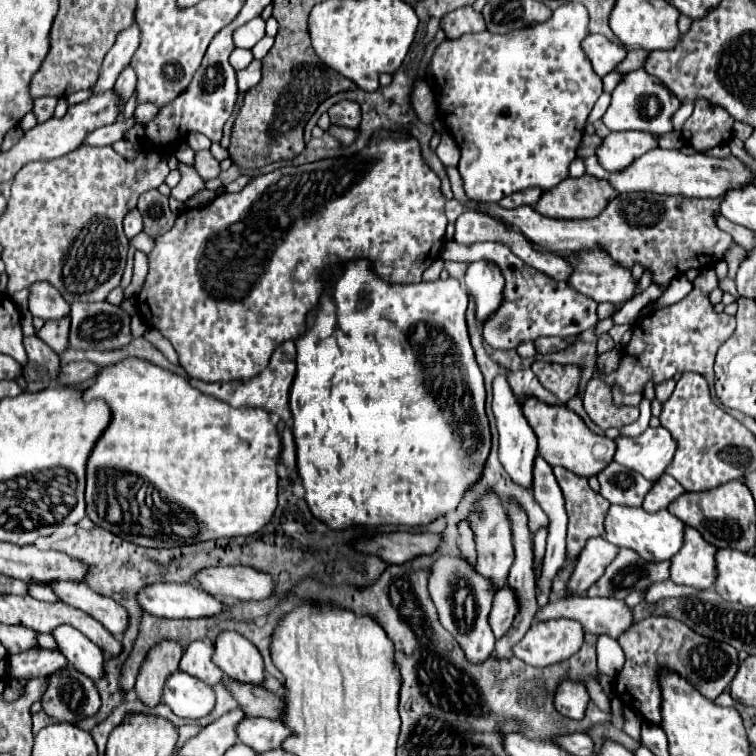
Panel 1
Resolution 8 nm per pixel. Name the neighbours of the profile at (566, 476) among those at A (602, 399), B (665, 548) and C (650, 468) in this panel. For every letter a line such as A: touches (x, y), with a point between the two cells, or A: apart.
A: apart
B: touches (605, 518)
C: apart

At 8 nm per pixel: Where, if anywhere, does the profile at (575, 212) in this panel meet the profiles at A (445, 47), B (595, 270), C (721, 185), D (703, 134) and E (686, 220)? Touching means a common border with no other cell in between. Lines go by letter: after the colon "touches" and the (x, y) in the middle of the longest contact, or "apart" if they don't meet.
A: touches (556, 185)
B: apart
C: touches (602, 179)
D: apart
E: touches (573, 219)

